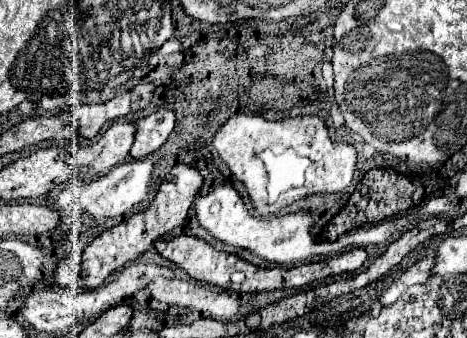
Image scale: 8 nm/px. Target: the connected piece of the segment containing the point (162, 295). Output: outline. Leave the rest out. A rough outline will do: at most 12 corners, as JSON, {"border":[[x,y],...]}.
{"border":[[158,278],[160,302],[194,308],[224,322],[240,300],[190,280]]}

